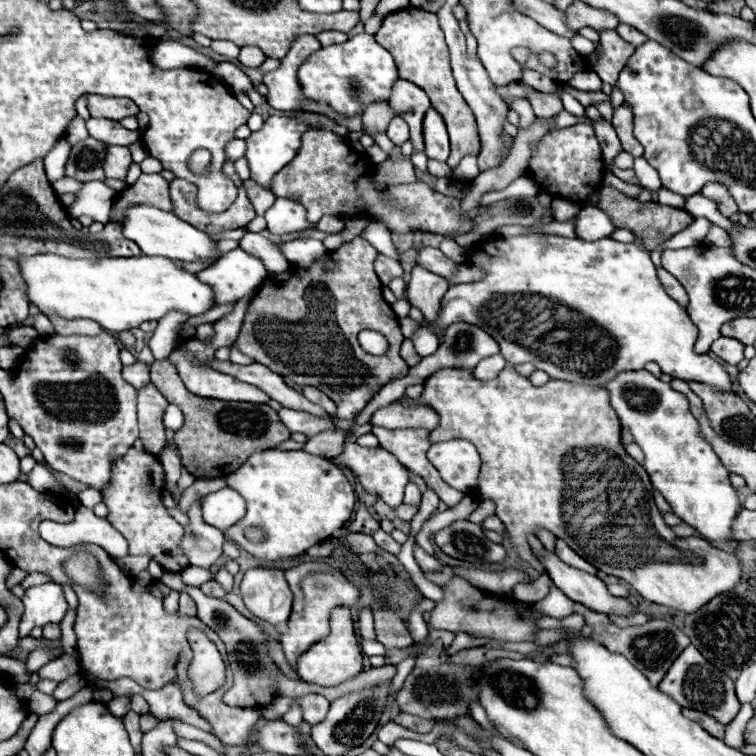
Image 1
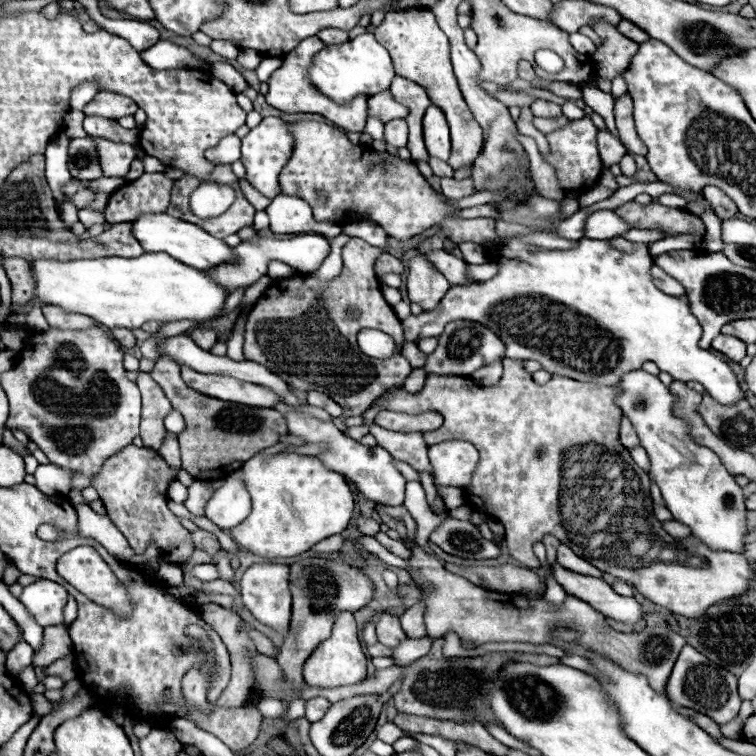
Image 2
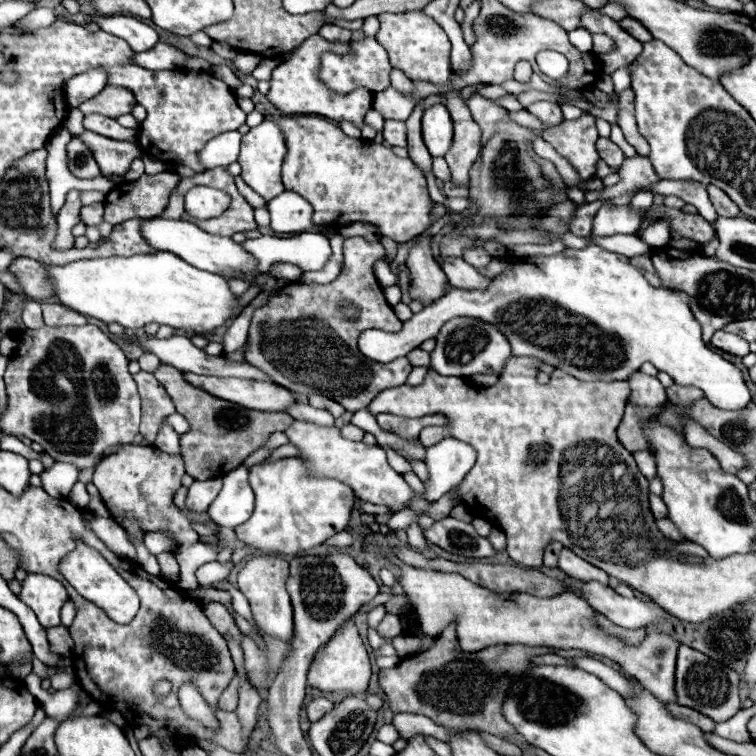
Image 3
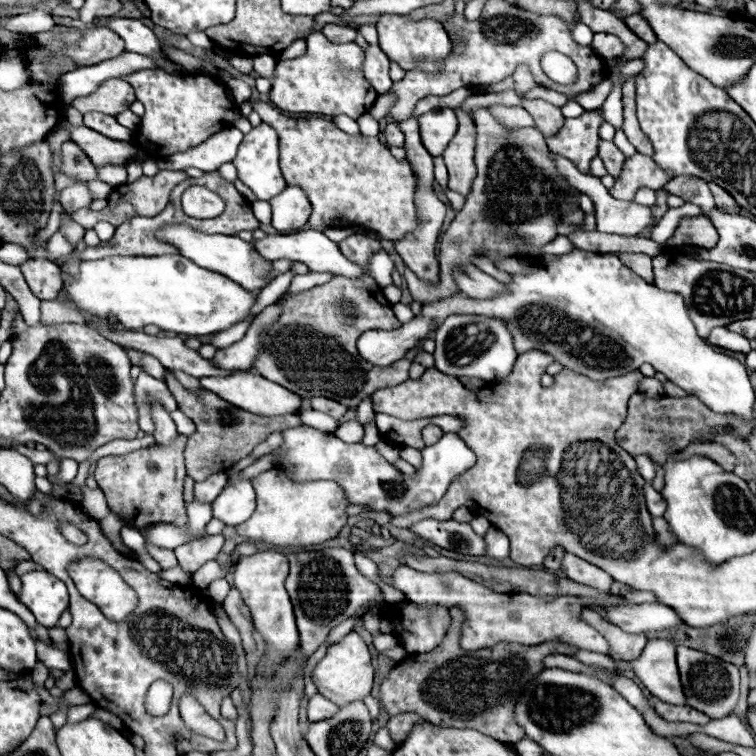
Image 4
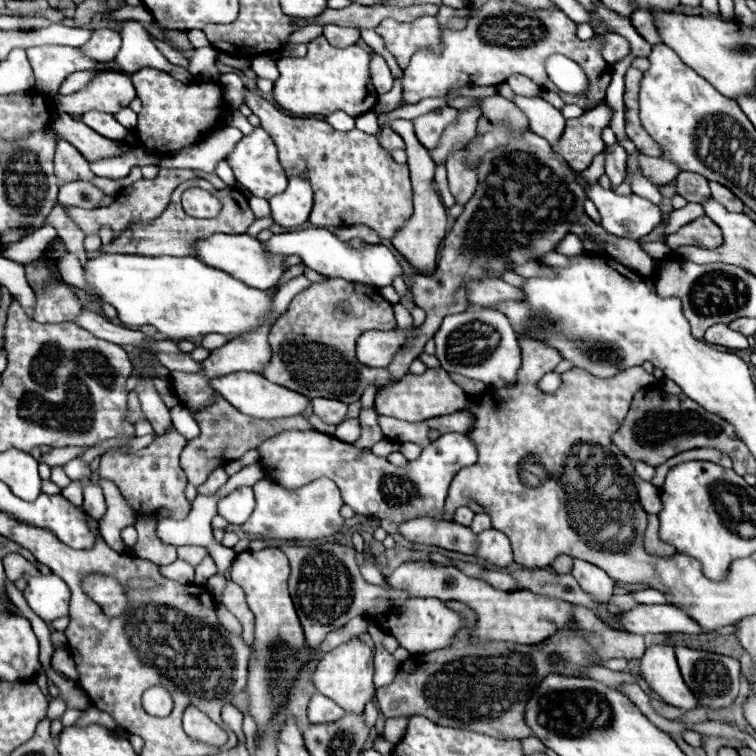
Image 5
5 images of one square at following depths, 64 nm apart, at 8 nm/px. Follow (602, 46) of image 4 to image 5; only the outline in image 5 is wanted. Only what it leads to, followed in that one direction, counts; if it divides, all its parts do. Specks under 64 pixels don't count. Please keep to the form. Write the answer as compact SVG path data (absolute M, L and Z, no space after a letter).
M606 34L604 40L606 40L604 58L608 60L608 64L616 64L630 54L630 46L620 34Z

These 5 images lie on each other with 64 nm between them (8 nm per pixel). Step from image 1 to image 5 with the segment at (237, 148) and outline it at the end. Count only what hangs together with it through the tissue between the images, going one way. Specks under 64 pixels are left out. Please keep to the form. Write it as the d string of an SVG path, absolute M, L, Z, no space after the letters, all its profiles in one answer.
M222 128L210 132L204 140L178 150L164 158L158 166L160 168L192 168L202 172L214 172L216 164L230 154L234 148L232 144L242 138L242 132L238 128Z

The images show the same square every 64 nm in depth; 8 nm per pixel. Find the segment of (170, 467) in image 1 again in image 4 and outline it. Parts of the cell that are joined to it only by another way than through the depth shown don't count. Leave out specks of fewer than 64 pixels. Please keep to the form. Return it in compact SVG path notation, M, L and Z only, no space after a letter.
M150 402L150 410L152 410L152 420L154 420L154 438L158 444L168 444L178 432L176 432L176 424L172 422L170 414L166 410L162 410L162 406L158 402Z

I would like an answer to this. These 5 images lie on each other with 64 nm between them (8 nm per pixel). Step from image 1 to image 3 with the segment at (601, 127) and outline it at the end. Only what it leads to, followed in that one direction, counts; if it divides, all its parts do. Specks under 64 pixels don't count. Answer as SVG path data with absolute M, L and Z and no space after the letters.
M600 138L600 140L598 140L598 154L600 154L600 158L602 158L610 168L620 168L620 164L622 164L622 160L624 160L622 150L620 150L614 142L610 142L608 138Z

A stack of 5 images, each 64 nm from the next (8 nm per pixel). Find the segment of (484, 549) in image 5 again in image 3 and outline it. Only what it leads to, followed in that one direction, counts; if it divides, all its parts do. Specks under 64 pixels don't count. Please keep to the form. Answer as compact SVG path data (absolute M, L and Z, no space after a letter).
M492 528L488 540L492 542L492 546L494 546L496 552L504 552L504 550L506 550L506 536L504 536L498 528Z

